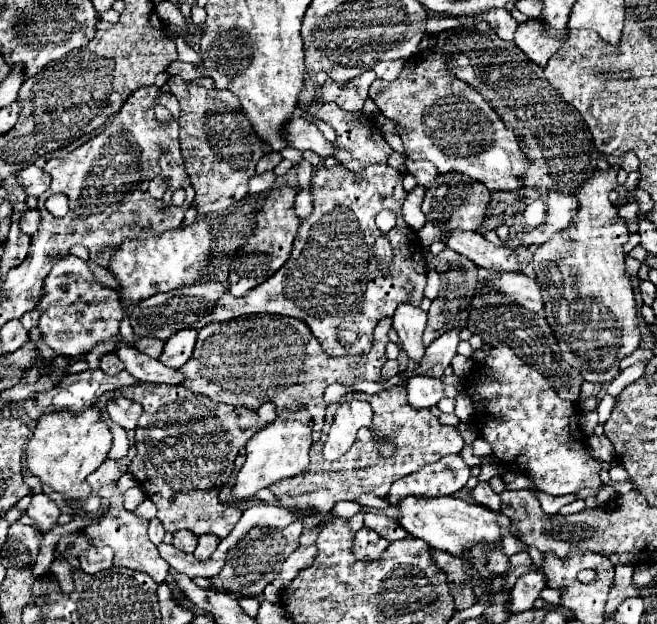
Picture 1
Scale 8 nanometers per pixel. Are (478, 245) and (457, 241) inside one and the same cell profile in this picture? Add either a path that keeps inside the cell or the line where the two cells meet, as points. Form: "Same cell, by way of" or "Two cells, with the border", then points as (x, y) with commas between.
Same cell, by way of (468, 243)

